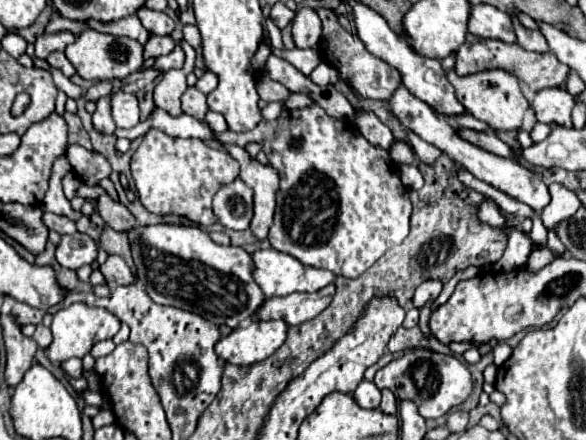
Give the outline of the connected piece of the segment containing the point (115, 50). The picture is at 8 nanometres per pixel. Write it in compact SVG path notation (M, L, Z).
M86 29L86 33L80 33L76 37L76 41L66 47L66 57L76 67L76 73L82 79L90 79L90 81L104 81L104 79L120 81L120 79L136 73L144 63L142 53L144 53L144 47L130 37L114 37L114 35L94 33L92 29Z

